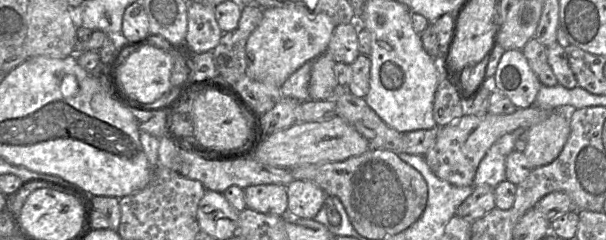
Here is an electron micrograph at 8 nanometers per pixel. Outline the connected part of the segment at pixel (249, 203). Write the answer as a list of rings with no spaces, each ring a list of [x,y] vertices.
[[[261,184],[244,189],[246,207],[256,212],[286,217],[288,215],[287,185]]]

